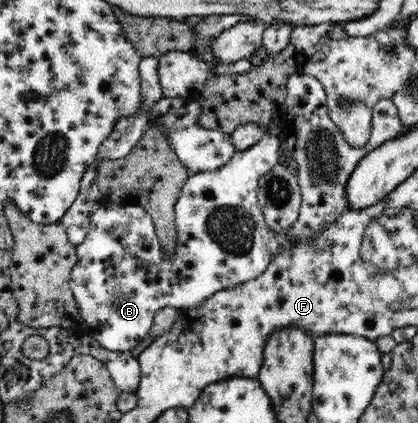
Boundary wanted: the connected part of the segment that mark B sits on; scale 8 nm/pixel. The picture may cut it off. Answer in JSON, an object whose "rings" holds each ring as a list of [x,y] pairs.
{"rings":[[[268,128],[264,129],[262,138],[256,143],[247,148],[245,151],[237,151],[234,157],[224,164],[224,166],[217,167],[216,170],[200,171],[198,174],[189,175],[188,179],[182,187],[180,196],[175,203],[175,221],[176,221],[176,246],[172,251],[162,250],[158,242],[157,232],[153,221],[147,210],[143,206],[138,205],[120,205],[118,203],[109,202],[101,206],[96,212],[92,213],[90,218],[90,228],[84,242],[76,246],[78,262],[72,267],[71,277],[69,280],[70,288],[78,309],[80,309],[81,325],[83,330],[92,335],[93,340],[96,340],[98,345],[102,345],[104,349],[112,351],[131,351],[146,338],[153,325],[153,318],[156,312],[164,306],[174,307],[177,309],[202,305],[204,300],[208,300],[216,290],[222,290],[224,286],[238,286],[242,282],[248,282],[258,278],[266,268],[269,262],[272,262],[273,255],[276,254],[280,247],[279,236],[267,225],[265,221],[263,210],[259,205],[257,199],[258,180],[261,175],[268,174],[272,170],[280,158],[280,147],[282,146],[282,137],[280,132],[276,133],[274,130]]]}

